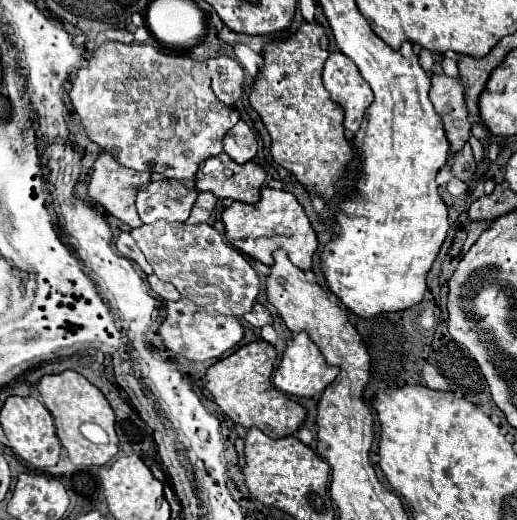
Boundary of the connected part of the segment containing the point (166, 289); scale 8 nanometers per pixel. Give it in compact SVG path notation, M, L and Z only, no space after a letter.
M152 273L152 275L148 275L148 283L150 283L152 291L154 291L156 295L160 295L162 299L166 299L166 301L176 301L176 299L180 299L178 289L176 289L174 285L170 285L170 283L160 281L154 273Z

